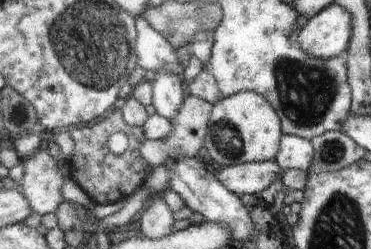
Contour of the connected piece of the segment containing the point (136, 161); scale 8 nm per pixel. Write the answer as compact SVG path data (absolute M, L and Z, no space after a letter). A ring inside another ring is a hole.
M114 110L108 117L94 125L84 125L84 127L71 127L70 137L74 142L74 150L70 158L67 158L64 166L72 181L80 189L87 193L88 197L98 204L114 204L130 198L137 190L147 182L151 176L153 167L147 163L142 155L142 148L147 140L140 127L122 125L120 132L124 132L128 137L128 149L124 155L114 155L106 147L106 141L112 133L118 131L116 123L122 121L120 110Z

